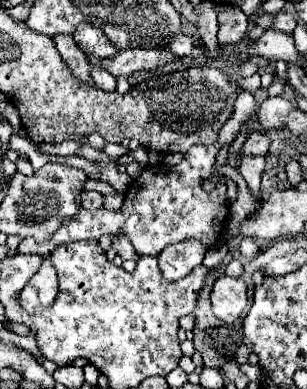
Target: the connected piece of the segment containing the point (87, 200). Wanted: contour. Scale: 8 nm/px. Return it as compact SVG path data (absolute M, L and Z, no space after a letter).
M98 191L82 193L82 207L88 207L88 209L98 209L98 207L102 207L102 195L100 195Z

